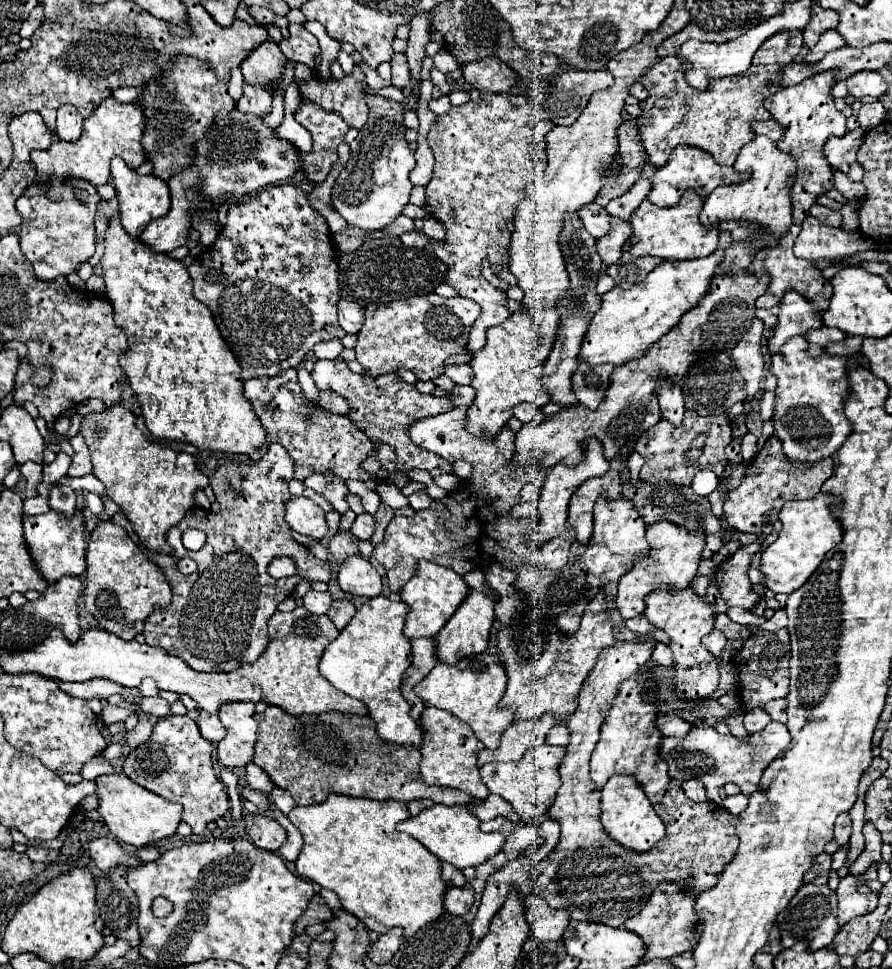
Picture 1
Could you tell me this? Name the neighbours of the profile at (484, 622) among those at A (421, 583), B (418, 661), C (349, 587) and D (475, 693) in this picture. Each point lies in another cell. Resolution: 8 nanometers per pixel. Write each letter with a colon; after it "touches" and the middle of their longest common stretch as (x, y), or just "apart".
A: touches (452, 614)
B: touches (435, 650)
C: apart
D: touches (461, 658)

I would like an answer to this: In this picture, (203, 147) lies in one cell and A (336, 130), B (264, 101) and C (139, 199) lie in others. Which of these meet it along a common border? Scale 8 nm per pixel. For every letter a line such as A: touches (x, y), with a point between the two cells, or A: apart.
A: touches (298, 160)
B: touches (248, 113)
C: touches (164, 214)

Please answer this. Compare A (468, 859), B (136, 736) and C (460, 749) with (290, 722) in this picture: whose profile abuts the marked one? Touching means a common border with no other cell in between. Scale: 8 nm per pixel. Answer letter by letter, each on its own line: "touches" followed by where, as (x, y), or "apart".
A: touches (450, 805)
B: apart
C: touches (440, 785)

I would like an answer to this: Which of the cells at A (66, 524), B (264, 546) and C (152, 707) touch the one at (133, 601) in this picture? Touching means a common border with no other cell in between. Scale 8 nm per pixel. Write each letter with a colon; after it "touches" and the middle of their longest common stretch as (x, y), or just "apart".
A: touches (84, 555)
B: touches (167, 584)
C: apart

